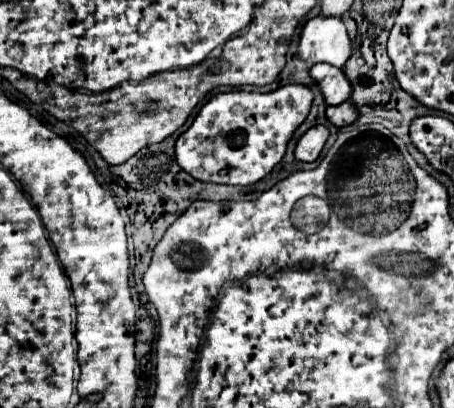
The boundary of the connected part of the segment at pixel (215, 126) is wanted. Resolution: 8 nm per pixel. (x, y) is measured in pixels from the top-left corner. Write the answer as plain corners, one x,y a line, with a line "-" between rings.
285,85
269,93
217,93
201,107
191,127
179,135
175,159
199,181
253,185
283,159
287,141
305,121
311,101
313,93
303,85

